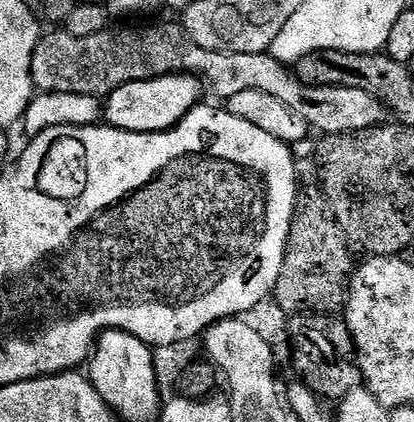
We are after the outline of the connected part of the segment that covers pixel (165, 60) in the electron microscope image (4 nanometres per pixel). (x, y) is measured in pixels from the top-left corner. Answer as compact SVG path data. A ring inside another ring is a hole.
M159 23L156 27L139 27L134 31L127 27L124 31L108 29L101 33L93 33L93 37L73 37L65 29L51 29L42 36L33 57L31 76L35 78L36 88L43 93L81 93L96 97L108 97L115 90L130 82L145 82L163 75L182 73L198 76L220 101L237 97L237 93L260 91L269 93L269 97L277 97L294 115L304 119L308 128L323 131L324 136L344 135L350 131L364 131L370 127L382 127L388 122L389 112L385 104L373 93L365 93L365 89L349 89L348 87L314 87L302 83L288 64L277 61L270 53L225 53L206 51L191 42L182 26L170 27L167 23Z

